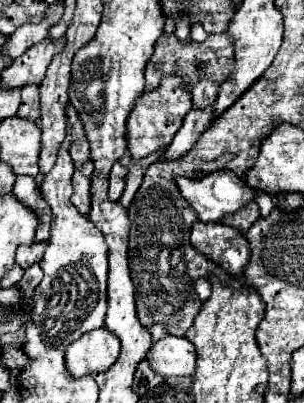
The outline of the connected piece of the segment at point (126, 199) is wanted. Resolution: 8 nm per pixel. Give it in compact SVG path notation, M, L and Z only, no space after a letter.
M165 147L165 149L159 149L159 151L151 153L151 155L147 155L147 157L143 157L143 159L139 159L139 161L137 161L137 159L129 159L129 153L125 153L125 155L119 159L119 163L125 165L125 169L127 169L127 187L125 187L125 191L123 191L121 199L119 199L119 203L121 203L125 209L129 207L133 195L137 193L137 189L139 189L139 185L141 185L141 181L143 181L145 169L147 169L153 161L157 161L159 157L163 157L165 151L167 151L167 147Z

